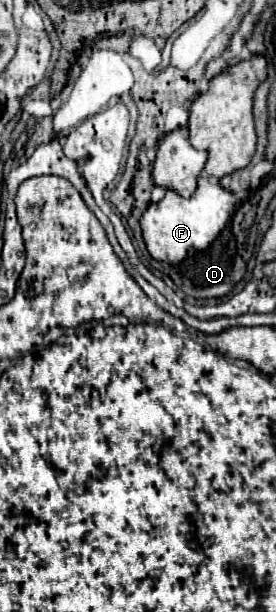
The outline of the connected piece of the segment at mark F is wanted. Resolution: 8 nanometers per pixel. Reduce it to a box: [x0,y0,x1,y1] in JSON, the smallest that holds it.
[140,176,236,264]

